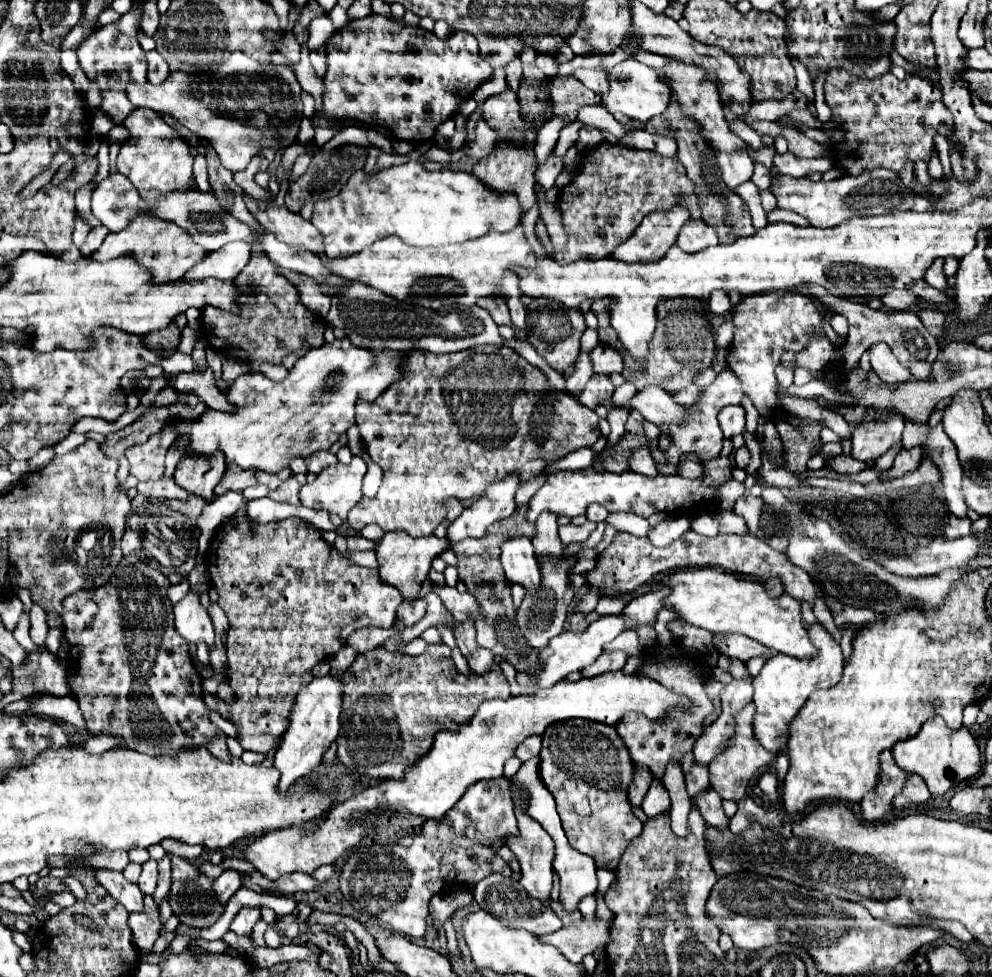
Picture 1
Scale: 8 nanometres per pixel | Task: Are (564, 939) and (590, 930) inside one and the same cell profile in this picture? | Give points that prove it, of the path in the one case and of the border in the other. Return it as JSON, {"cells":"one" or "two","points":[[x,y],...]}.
{"cells":"one","points":[[577,936]]}

